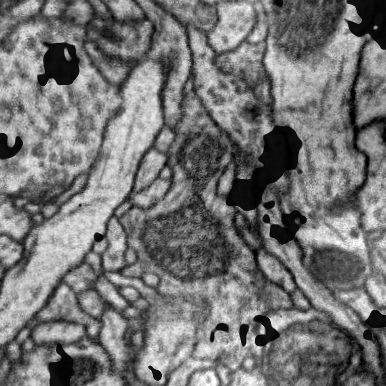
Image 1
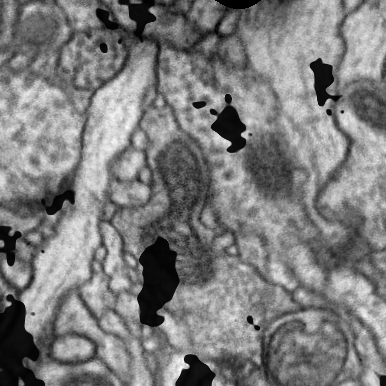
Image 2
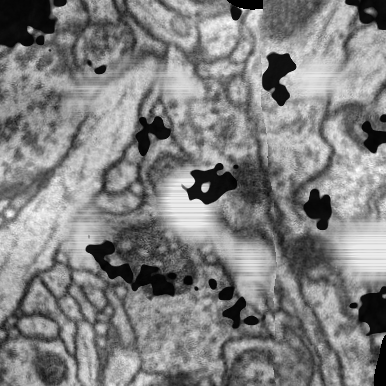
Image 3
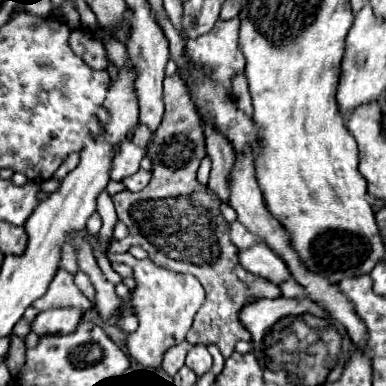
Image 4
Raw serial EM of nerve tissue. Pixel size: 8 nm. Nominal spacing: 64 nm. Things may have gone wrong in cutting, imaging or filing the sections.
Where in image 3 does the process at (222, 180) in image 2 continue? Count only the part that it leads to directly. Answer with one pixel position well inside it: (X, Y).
(217, 134)

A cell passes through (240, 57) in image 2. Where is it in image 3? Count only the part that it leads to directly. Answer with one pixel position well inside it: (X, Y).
(238, 92)

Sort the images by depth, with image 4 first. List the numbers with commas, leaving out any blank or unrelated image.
4, 1, 3, 2

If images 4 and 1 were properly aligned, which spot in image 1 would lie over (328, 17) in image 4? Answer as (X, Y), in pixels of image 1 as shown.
(339, 49)

